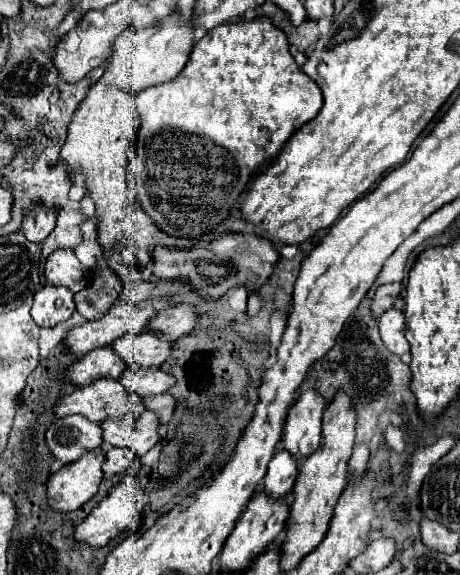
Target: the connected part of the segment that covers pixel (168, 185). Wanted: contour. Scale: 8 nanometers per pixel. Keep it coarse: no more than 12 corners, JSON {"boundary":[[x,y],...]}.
{"boundary":[[269,17],[135,95],[131,175],[165,233],[223,223],[319,113]]}

